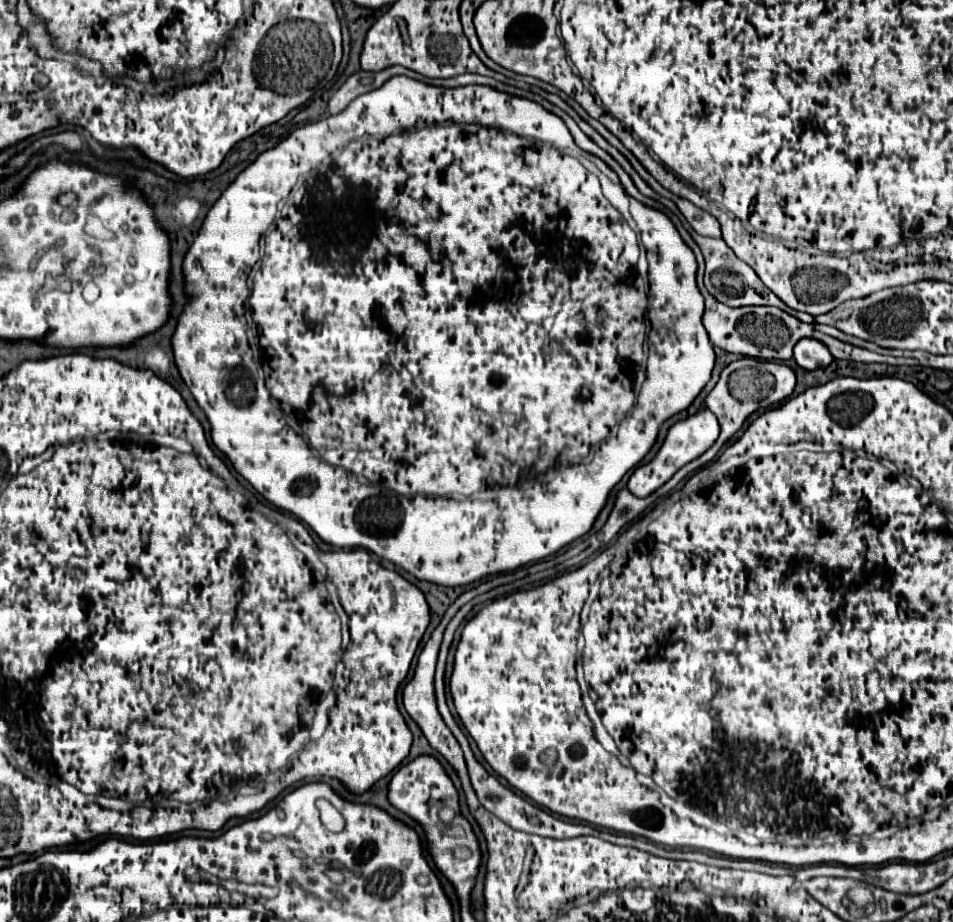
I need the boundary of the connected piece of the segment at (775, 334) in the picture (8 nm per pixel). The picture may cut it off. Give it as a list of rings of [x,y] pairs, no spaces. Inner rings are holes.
[[[704,286],[700,290],[706,298],[704,326],[708,330],[708,338],[714,346],[718,346],[726,352],[734,352],[734,354],[742,354],[742,356],[750,356],[750,358],[758,358],[758,360],[790,360],[792,348],[796,346],[798,340],[802,340],[802,338],[820,340],[820,336],[822,336],[822,332],[814,330],[812,324],[804,324],[780,308],[772,308],[772,306],[730,308],[726,304],[718,302],[712,294],[708,294],[708,290]],[[772,314],[776,314],[776,322],[772,322]]]

